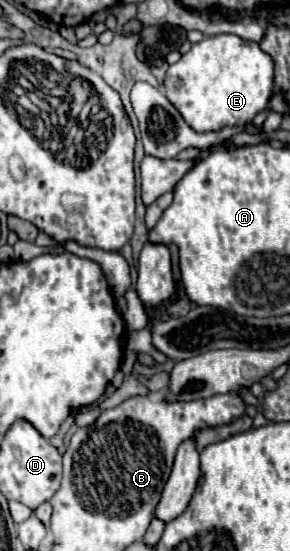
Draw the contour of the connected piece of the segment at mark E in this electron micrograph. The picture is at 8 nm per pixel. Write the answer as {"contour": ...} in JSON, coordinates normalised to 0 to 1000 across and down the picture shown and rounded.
{"contour":[[[769,60],[659,82],[659,89],[624,100],[610,114],[583,118],[562,154],[569,176],[679,241],[859,227],[934,180],[941,107],[900,93],[893,78]]]}

